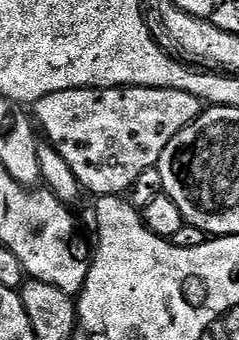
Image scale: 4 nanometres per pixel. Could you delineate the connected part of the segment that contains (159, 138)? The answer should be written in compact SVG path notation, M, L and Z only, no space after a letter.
M73 88L48 94L33 105L32 112L36 117L41 135L72 166L72 174L81 182L83 189L94 198L104 196L122 196L144 174L144 170L157 168L168 142L184 130L204 111L203 101L184 90L171 88Z

